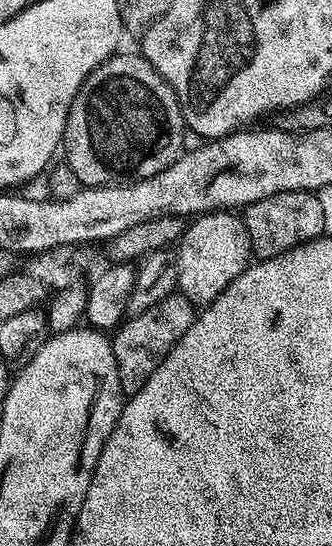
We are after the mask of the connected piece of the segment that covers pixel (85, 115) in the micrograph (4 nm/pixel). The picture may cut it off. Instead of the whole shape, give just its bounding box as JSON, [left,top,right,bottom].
[62,53,186,187]

